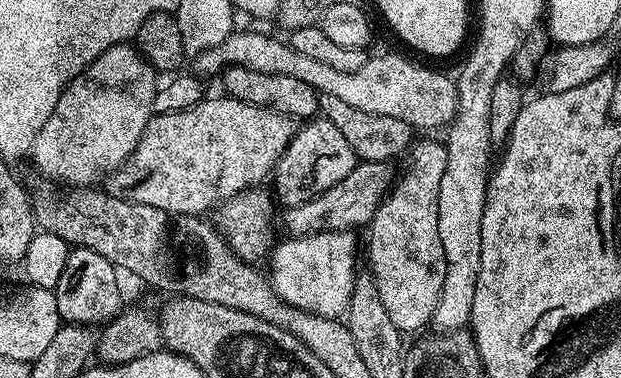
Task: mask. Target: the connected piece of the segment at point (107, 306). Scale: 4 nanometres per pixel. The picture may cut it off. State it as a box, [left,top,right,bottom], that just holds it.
[55,246,124,326]

